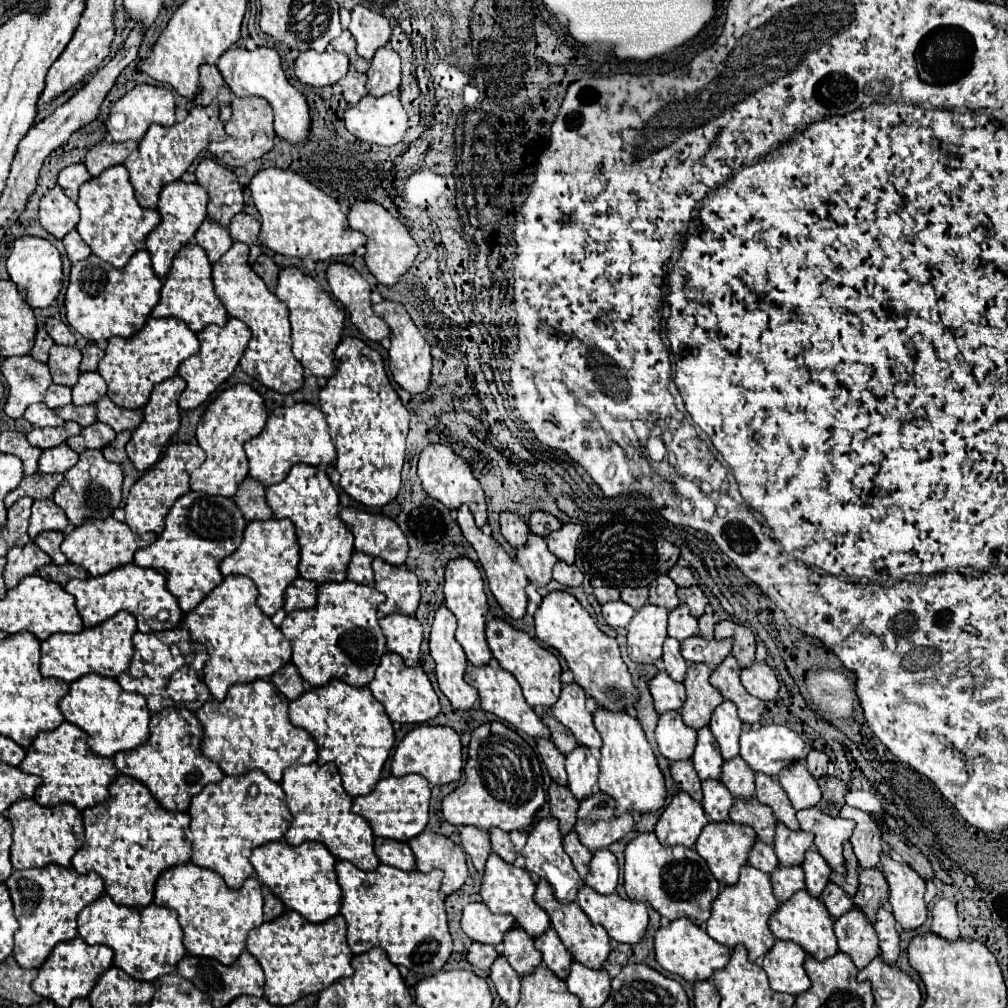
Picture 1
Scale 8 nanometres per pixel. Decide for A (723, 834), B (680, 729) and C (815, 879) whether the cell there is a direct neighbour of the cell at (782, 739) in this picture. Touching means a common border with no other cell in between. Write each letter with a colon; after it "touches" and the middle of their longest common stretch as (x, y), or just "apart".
A: apart
B: apart
C: apart

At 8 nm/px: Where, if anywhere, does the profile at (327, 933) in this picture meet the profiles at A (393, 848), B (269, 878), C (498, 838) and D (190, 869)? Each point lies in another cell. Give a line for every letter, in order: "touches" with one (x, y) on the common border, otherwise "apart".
A: apart
B: touches (307, 919)
C: apart
D: touches (249, 931)

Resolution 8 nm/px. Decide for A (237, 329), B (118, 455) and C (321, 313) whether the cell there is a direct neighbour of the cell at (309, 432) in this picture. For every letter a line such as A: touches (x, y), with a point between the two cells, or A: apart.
A: apart
B: apart
C: apart

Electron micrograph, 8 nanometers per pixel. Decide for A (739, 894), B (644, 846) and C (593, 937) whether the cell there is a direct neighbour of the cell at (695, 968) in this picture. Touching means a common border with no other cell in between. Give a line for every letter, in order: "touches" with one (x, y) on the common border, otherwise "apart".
A: touches (715, 940)
B: touches (688, 919)
C: apart

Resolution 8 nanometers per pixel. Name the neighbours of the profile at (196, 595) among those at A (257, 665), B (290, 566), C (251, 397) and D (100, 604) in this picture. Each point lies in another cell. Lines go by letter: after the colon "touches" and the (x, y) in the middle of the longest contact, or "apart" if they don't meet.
A: touches (206, 596)
B: touches (232, 552)
C: touches (210, 494)
D: touches (165, 583)

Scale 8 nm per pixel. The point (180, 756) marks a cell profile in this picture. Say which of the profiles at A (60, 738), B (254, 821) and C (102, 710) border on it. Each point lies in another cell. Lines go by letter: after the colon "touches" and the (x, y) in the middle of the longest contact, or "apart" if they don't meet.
A: touches (115, 765)
B: touches (202, 789)
C: touches (141, 743)

